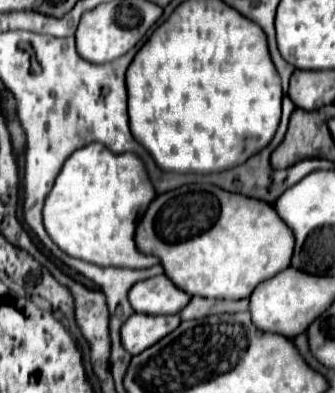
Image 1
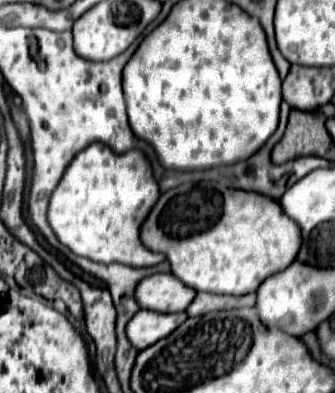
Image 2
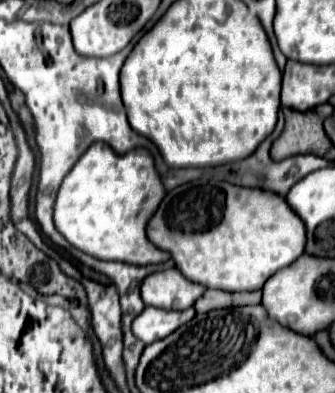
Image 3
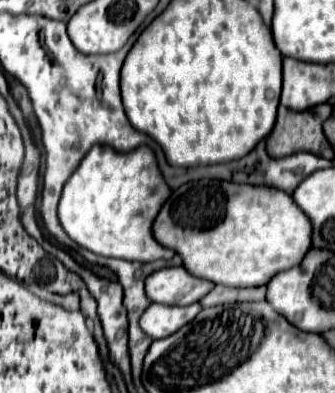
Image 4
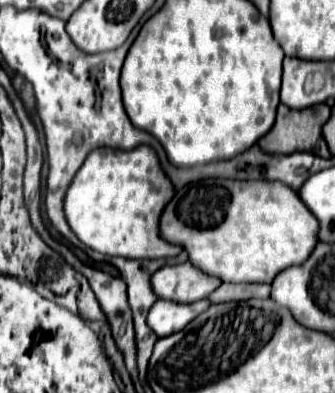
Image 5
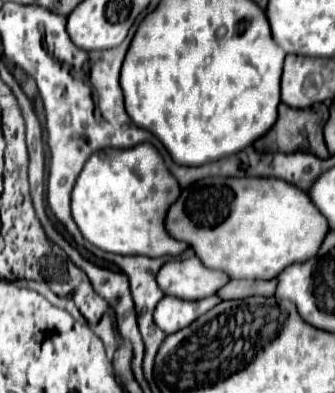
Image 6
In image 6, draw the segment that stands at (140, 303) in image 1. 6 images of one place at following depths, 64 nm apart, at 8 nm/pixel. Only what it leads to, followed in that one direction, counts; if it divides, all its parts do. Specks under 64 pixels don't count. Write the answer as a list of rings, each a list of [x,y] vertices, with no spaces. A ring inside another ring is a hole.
[[[192,256],[188,260],[166,262],[160,268],[156,282],[168,296],[182,300],[200,300],[216,294],[228,282],[228,276],[224,276],[224,272],[212,272],[210,268],[204,268],[204,264]]]

